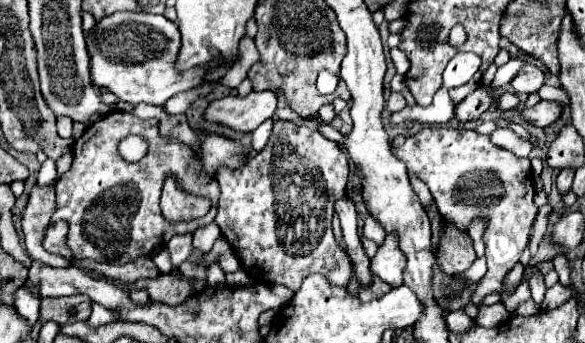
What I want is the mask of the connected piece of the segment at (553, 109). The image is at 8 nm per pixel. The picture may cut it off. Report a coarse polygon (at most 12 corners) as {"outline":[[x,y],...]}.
{"outline":[[540,100],[524,110],[526,122],[552,126],[562,116],[560,102]]}

